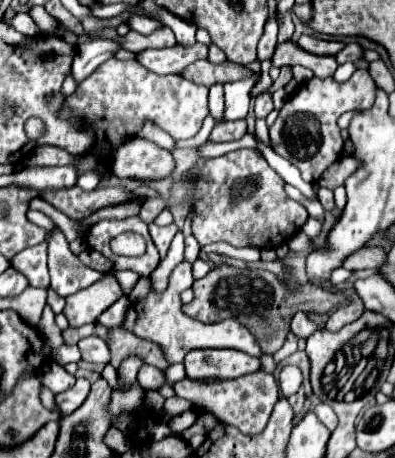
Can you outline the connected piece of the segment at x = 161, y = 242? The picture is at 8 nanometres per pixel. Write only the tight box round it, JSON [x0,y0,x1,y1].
[149,223,178,259]

